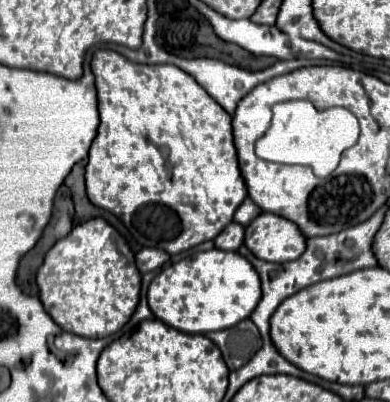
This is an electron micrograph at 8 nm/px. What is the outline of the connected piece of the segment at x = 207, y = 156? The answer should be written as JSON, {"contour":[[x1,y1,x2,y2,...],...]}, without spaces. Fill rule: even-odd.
{"contour":[[97,50,93,54,93,60,91,60,91,70,93,70,93,76,95,76,95,86,97,86,99,120,101,122,99,122,99,128,97,128,97,136,91,144,89,162,87,162,87,168,85,168,85,182,87,182,89,200,95,206,113,212,141,246,161,248,167,254,179,254,179,252,185,252,185,250,189,250,189,248,193,248,193,246,197,246,205,240,213,240,233,220,235,210,247,198,247,186,241,178,239,164,237,164,237,150,233,146,231,116,193,80,193,76,189,76,187,72,183,72,181,68,177,68,173,64,153,64,153,66,135,64,135,62,127,60,125,56,113,52,113,50]]}

